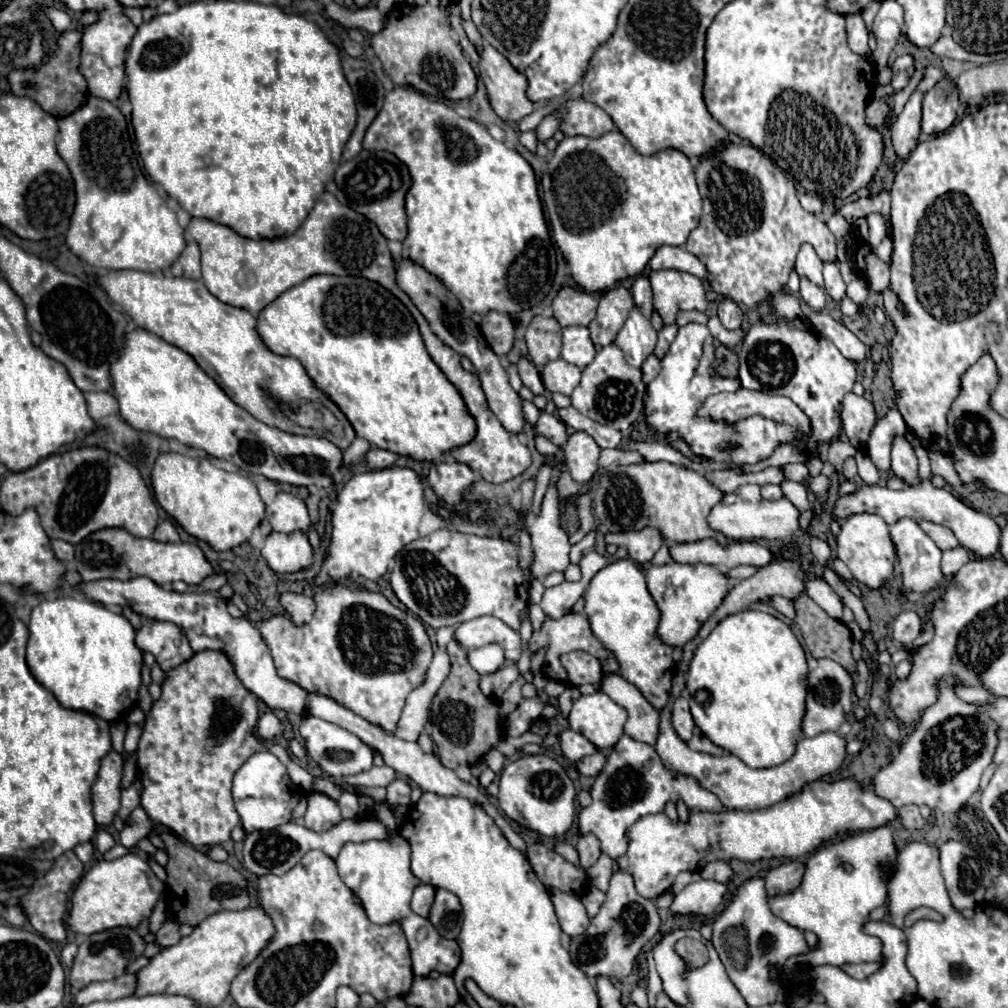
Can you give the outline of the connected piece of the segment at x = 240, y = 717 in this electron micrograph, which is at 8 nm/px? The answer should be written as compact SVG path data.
M198 651L192 655L192 659L184 661L176 669L166 671L164 683L162 683L162 695L152 705L150 717L144 723L144 733L138 743L138 769L142 775L142 807L148 813L148 817L164 827L168 827L172 833L176 833L180 839L188 841L192 847L212 847L222 845L230 839L232 829L240 823L240 817L236 813L230 789L232 789L232 777L236 769L256 751L270 751L274 753L286 767L290 779L300 785L304 791L310 791L314 777L300 767L296 761L292 761L290 753L284 747L266 747L268 743L254 735L254 727L258 721L258 707L252 693L238 681L232 663L222 651Z

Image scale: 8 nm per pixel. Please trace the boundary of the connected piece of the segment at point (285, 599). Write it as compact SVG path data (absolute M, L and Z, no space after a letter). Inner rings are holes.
M282 593L280 603L296 625L304 623L304 621L310 621L312 609L314 609L314 601L310 597L296 595L296 593Z

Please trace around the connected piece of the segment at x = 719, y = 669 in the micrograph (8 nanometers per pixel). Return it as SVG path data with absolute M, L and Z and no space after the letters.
M746 609L746 611L740 611L740 613L734 613L734 615L728 615L726 619L722 619L716 629L698 645L692 661L690 661L690 669L688 669L688 677L686 677L686 689L690 693L690 711L692 711L692 717L694 717L694 723L696 727L718 747L722 747L724 751L740 757L748 767L774 767L774 765L780 765L784 761L788 761L794 751L796 751L796 743L798 739L802 737L802 731L800 731L800 725L802 725L802 719L804 719L804 713L806 713L806 675L808 675L808 665L806 665L806 655L804 655L804 649L800 645L800 641L796 639L796 635L792 633L792 629L776 619L774 615L770 613L762 613L762 611L754 611L754 609Z

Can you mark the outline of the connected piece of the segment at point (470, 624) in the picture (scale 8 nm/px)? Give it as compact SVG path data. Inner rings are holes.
M478 617L456 627L454 639L464 649L478 649L488 643L498 643L506 651L506 661L520 659L520 635L496 617Z

